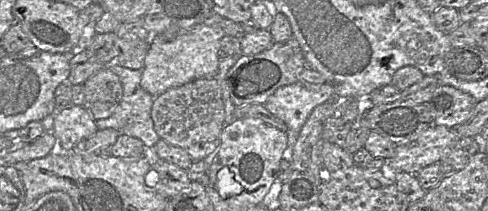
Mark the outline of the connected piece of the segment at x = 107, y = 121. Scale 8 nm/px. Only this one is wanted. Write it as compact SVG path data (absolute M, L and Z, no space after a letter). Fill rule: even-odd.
M117 63L104 65L114 72L123 85L122 100L114 113L96 121L98 130L112 128L122 134L140 139L152 150L160 139L151 118L154 98L141 87L142 70L122 67Z

